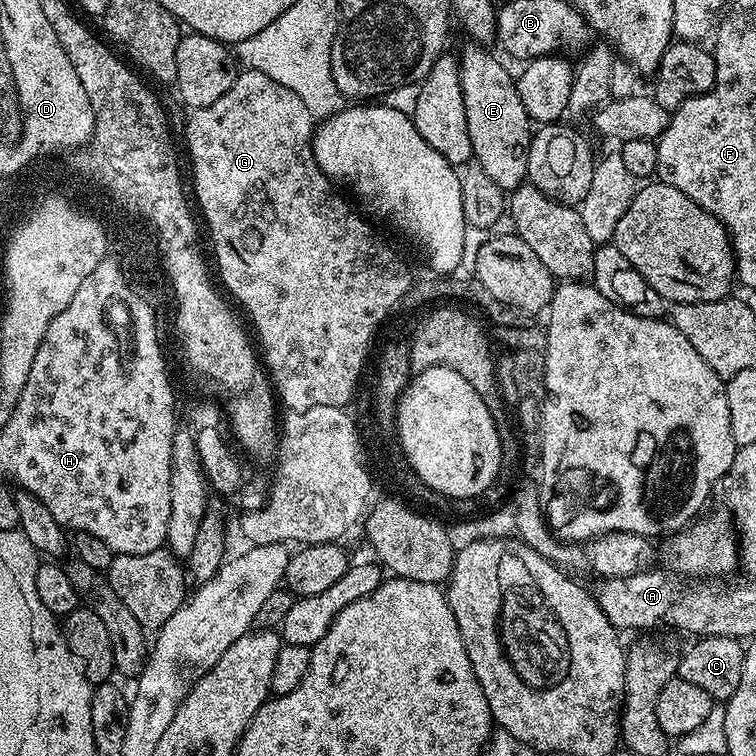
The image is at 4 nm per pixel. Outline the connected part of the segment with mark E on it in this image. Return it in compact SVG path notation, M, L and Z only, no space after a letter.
M475 42L465 43L465 48L458 52L460 62L460 85L462 86L462 102L466 106L466 130L470 134L470 146L475 163L486 170L491 181L505 190L513 190L525 183L528 174L528 155L530 142L534 135L533 121L528 119L522 106L522 98L518 98L518 90L513 73L508 73L494 57L488 53L487 47Z

